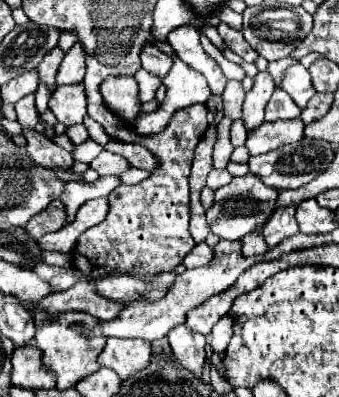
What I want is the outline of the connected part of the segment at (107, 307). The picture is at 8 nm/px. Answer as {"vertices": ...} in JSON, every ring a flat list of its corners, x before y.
{"vertices":[[79,280,75,286,71,286,65,292,55,292,39,302,33,302,33,306,39,306,47,310,49,314,63,314,63,312,89,312,101,320,111,320,119,310,123,310,123,302,113,302,103,298,95,286,89,288,89,280]]}

